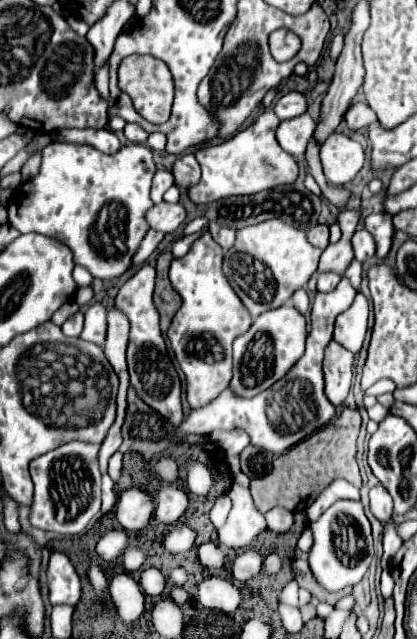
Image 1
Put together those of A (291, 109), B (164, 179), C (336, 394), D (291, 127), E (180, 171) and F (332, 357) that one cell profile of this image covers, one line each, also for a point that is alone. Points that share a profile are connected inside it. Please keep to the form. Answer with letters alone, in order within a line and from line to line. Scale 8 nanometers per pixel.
A
B
C F
D
E

